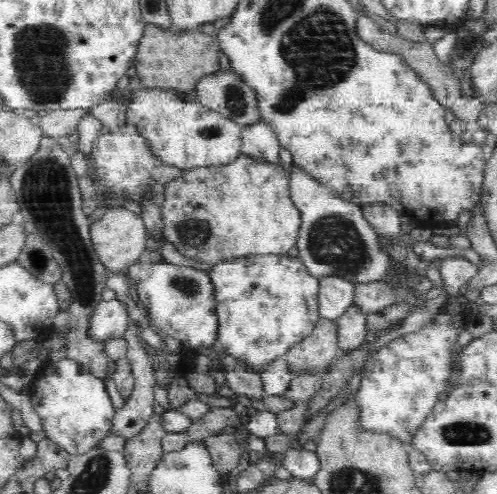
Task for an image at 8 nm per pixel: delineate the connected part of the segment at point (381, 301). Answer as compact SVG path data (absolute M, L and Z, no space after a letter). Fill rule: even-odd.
M384 284L356 285L352 296L352 308L360 313L379 313L384 308L392 306L396 302L397 294Z

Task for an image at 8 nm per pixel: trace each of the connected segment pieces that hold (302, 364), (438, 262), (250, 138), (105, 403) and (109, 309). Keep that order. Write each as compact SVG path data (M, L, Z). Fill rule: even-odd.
M320 317L309 336L288 350L287 364L295 375L321 374L339 356L335 321Z
M432 258L431 263L439 268L447 294L450 297L462 294L462 288L479 271L478 266L464 258Z
M262 121L243 129L242 155L255 161L278 164L280 149L281 146L276 135Z
M65 357L46 365L44 374L31 385L30 399L32 408L42 419L44 436L58 442L70 455L85 454L109 436L116 412L112 398L106 391L104 379L91 374L79 362Z
M116 299L103 300L91 312L86 322L86 333L92 340L105 343L112 339L124 338L130 323L125 305Z

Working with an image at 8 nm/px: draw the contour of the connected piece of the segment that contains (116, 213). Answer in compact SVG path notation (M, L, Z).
M125 208L114 209L113 211L107 210L99 221L91 223L91 241L98 254L98 258L100 258L100 262L112 273L124 275L129 272L128 268L139 262L138 259L146 251L148 234L141 216Z

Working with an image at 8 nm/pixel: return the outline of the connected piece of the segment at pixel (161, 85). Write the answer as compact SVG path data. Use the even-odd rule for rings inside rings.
M147 25L140 40L133 64L137 70L140 86L144 89L160 89L176 94L195 97L195 90L204 77L220 72L220 48L212 36L204 34L201 26L190 33L175 29L164 31Z

